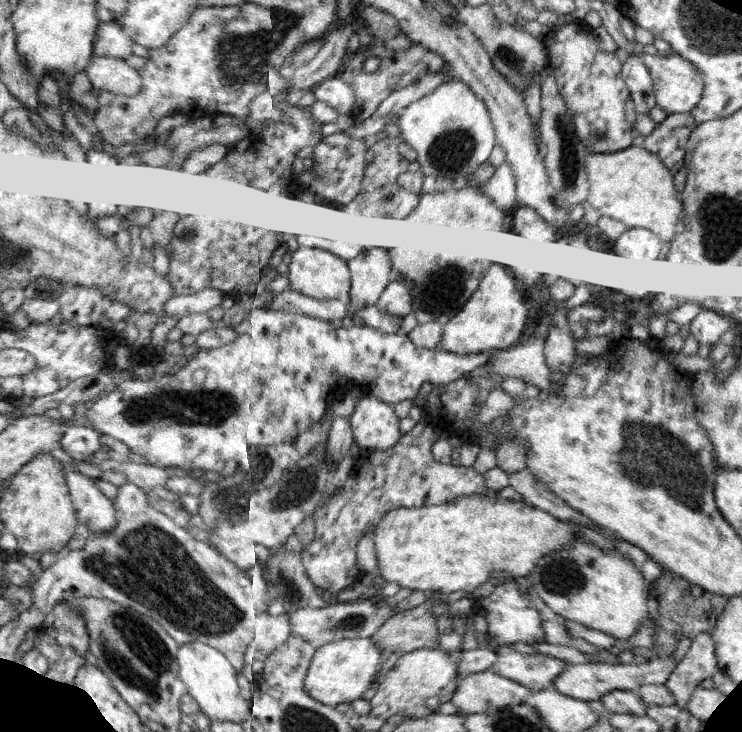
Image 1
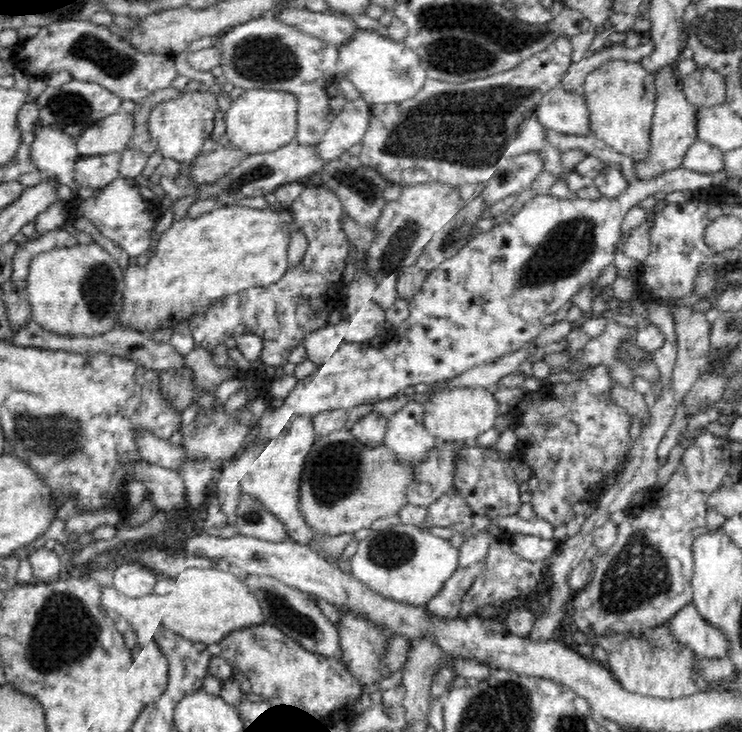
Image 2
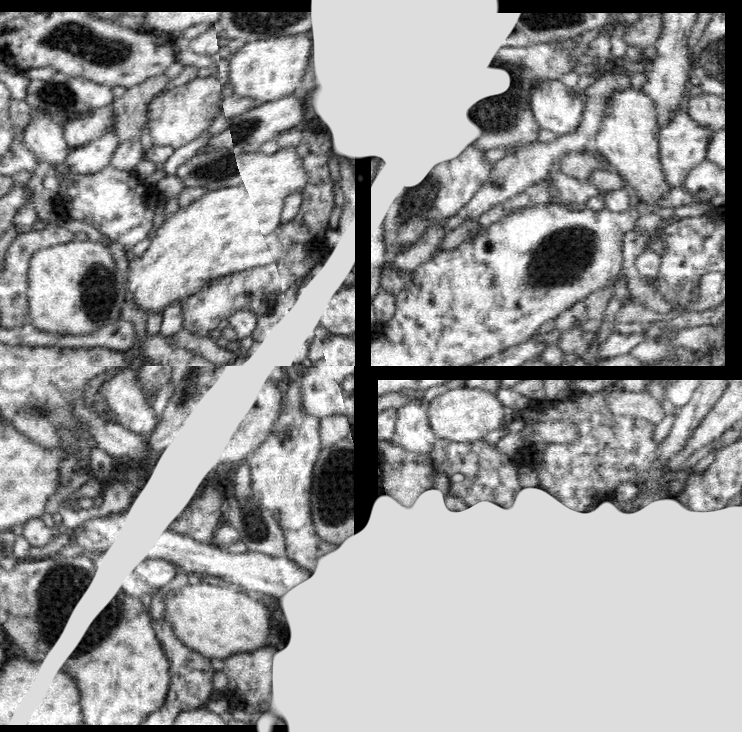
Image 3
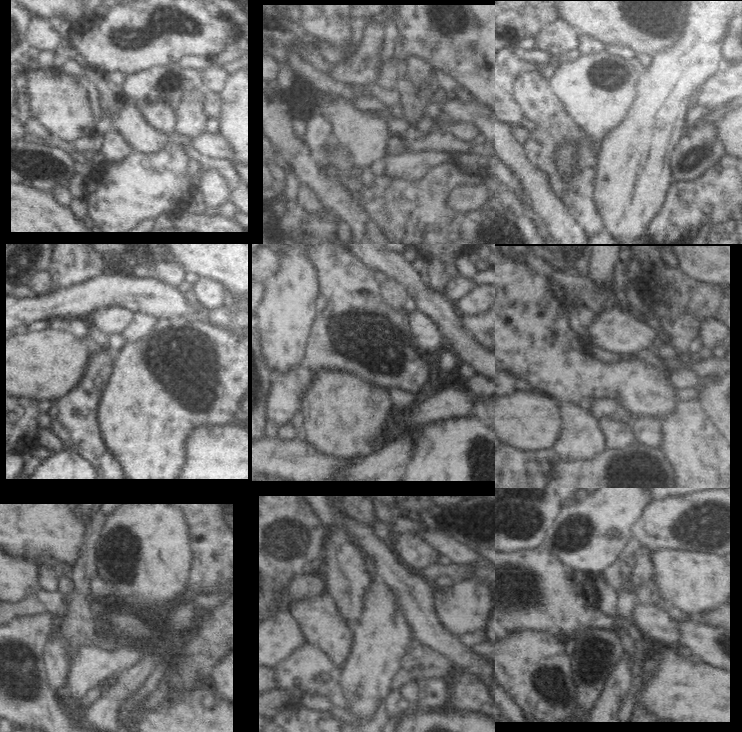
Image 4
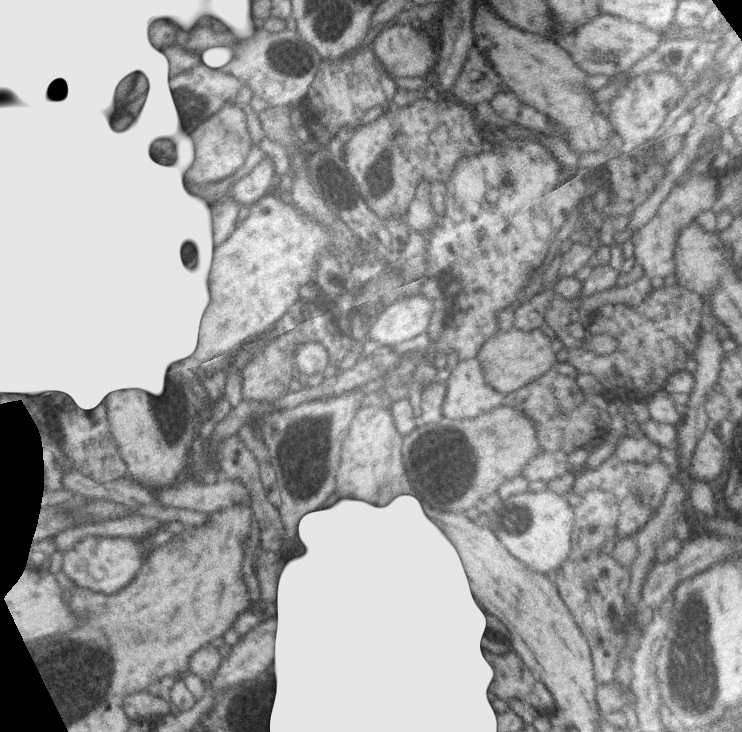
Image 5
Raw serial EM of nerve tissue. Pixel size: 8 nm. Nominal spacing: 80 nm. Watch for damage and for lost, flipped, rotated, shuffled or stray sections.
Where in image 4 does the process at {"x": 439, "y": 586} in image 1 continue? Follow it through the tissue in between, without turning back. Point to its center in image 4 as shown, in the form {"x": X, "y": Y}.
{"x": 717, "y": 714}

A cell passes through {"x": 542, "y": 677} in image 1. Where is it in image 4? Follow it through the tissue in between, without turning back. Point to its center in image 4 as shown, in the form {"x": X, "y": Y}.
{"x": 131, "y": 124}

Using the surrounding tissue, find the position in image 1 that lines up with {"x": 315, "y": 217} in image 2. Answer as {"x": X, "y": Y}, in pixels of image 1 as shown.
{"x": 334, "y": 562}

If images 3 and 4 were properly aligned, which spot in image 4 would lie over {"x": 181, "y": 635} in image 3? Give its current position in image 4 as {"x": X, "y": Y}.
{"x": 85, "y": 380}

